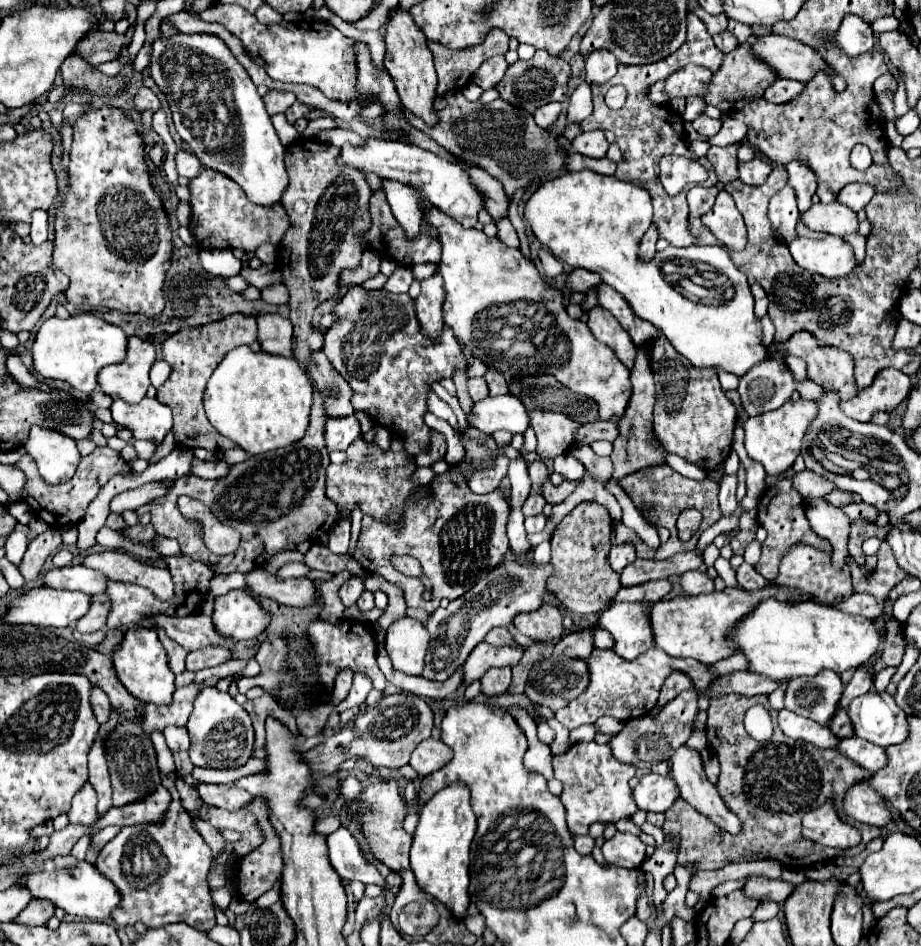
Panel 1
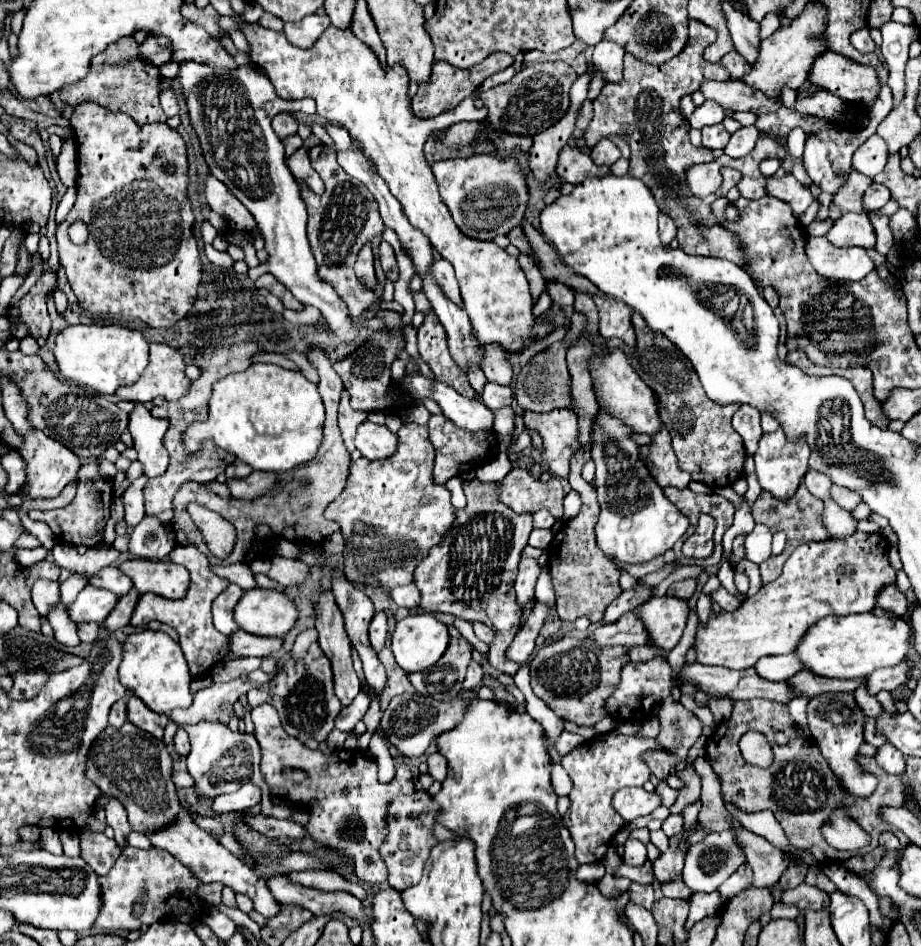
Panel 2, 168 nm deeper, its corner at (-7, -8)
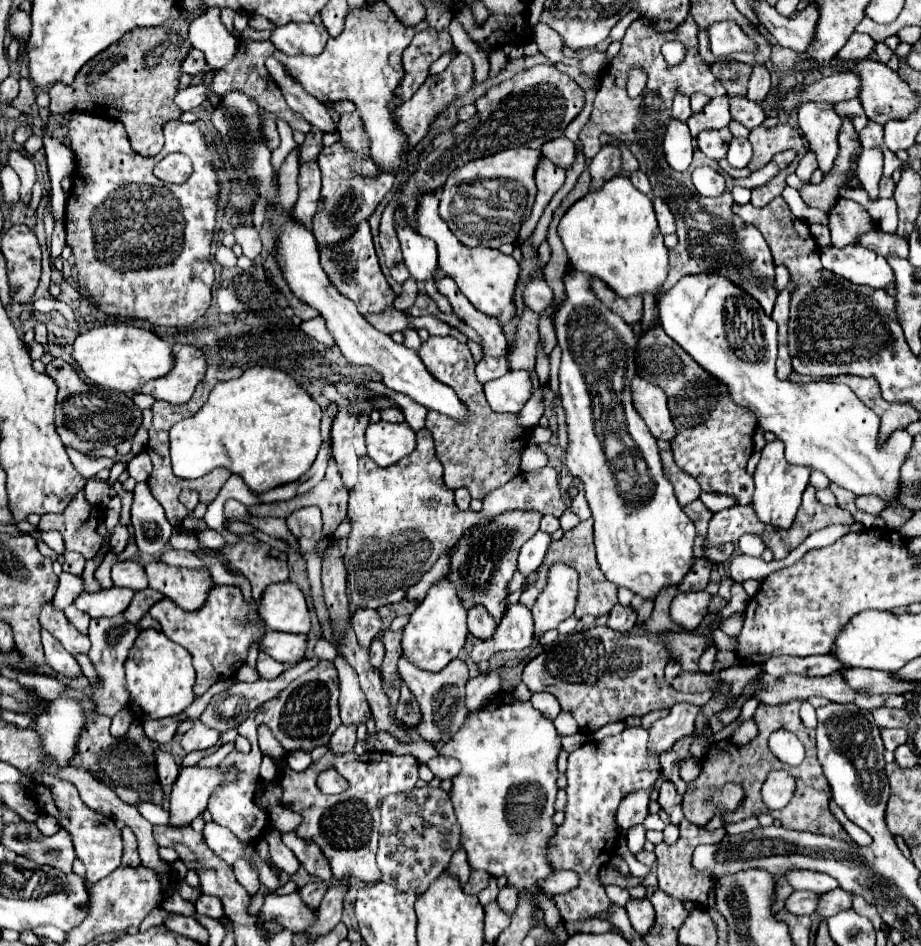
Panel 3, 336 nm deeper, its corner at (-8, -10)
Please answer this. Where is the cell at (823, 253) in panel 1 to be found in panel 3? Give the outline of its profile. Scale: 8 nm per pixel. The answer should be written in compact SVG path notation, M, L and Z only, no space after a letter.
M822 246L820 260L826 270L832 274L850 280L852 284L866 284L872 288L886 288L888 282L894 280L892 268L888 266L884 256L864 248L864 246L848 246L834 248Z

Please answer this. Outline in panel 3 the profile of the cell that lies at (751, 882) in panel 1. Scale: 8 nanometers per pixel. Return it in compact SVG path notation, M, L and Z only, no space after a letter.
M836 888L832 892L824 892L818 896L818 904L816 904L816 912L824 918L838 914L840 910L846 910L852 906L852 896L850 892Z

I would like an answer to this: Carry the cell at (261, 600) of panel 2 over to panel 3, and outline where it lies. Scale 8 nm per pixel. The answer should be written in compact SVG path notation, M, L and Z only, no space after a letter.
M292 582L270 584L258 602L258 616L268 630L306 634L310 614L300 588Z

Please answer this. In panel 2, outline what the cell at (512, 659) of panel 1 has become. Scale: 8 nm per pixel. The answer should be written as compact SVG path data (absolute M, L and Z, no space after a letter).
M535 602L531 614L527 616L527 620L523 622L515 640L507 648L509 660L513 660L517 664L523 664L525 660L529 660L531 652L535 650L535 638L539 636L539 630L541 630L541 626L545 624L547 618L549 618L549 606L543 604L543 602Z

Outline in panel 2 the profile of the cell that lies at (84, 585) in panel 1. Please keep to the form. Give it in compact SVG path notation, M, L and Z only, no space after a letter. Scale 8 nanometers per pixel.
M107 566L107 568L103 568L97 576L93 576L93 578L89 580L89 584L99 586L99 588L105 588L105 590L111 590L111 592L115 592L115 594L119 594L119 596L127 594L127 592L133 588L131 578L129 578L127 574L123 574L117 566Z

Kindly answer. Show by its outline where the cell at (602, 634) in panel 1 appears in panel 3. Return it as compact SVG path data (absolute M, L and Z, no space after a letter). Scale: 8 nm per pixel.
M664 780L662 782L658 802L670 814L670 822L672 824L680 824L684 820L684 814L682 814L682 798L684 796L676 792L676 786L670 780Z

